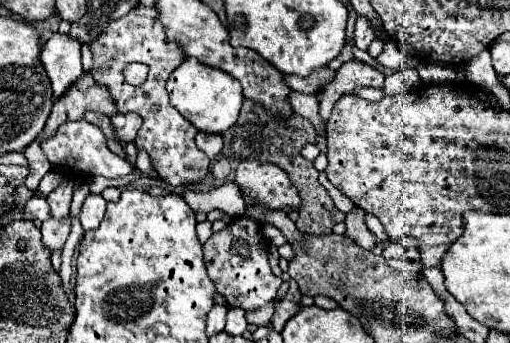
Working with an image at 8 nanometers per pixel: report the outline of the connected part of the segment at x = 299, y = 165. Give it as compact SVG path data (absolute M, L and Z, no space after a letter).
M244 99L240 117L236 121L236 125L232 125L232 129L228 129L228 133L222 135L224 137L224 149L222 153L234 161L262 161L262 163L274 163L280 169L284 169L290 177L290 183L298 189L298 195L302 199L300 205L300 219L296 221L296 227L300 233L308 233L308 235L330 235L332 227L340 221L344 221L344 213L336 209L336 205L332 203L328 191L318 183L318 171L314 169L312 161L306 161L300 155L300 149L306 143L314 143L316 141L316 133L314 127L308 119L300 117L300 115L292 115L288 121L276 121L270 113L264 113L264 109L260 109L260 105L256 105L254 101Z

